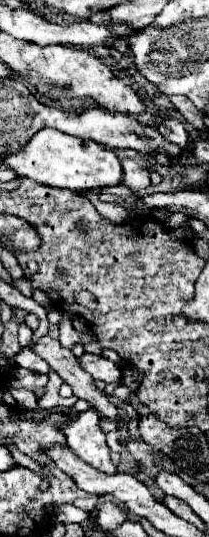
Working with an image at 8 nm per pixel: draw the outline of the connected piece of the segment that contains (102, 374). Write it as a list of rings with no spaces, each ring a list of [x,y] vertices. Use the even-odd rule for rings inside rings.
[[[84,354],[80,358],[80,364],[88,374],[92,374],[94,380],[104,380],[106,384],[108,382],[122,382],[122,378],[124,378],[122,368],[104,356]]]

